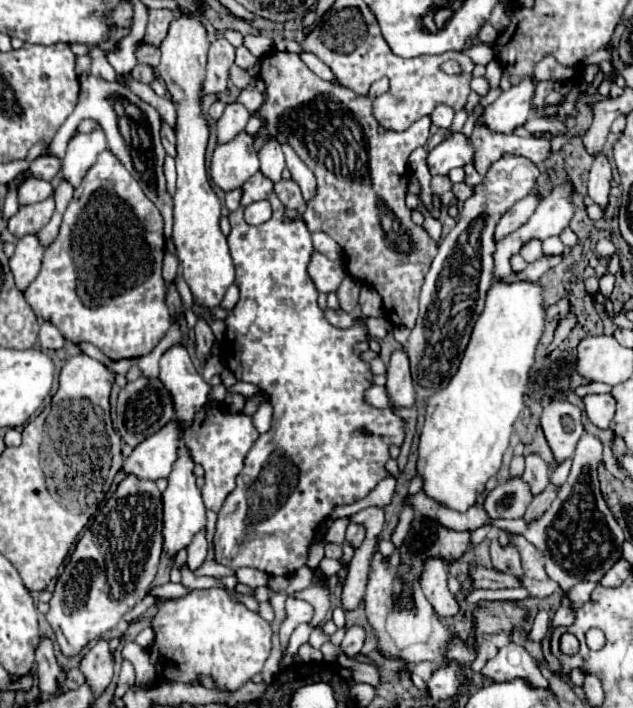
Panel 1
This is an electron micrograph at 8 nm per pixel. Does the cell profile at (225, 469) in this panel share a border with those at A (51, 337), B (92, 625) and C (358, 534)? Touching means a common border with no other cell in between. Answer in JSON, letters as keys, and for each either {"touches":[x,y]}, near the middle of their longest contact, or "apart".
{"A":"apart","B":{"touches":[141,478]},"C":"apart"}

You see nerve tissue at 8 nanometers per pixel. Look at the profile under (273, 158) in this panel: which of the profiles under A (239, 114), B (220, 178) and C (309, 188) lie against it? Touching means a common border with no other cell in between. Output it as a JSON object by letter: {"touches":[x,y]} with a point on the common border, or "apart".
{"A":"apart","B":{"touches":[258,161]},"C":{"touches":[284,155]}}

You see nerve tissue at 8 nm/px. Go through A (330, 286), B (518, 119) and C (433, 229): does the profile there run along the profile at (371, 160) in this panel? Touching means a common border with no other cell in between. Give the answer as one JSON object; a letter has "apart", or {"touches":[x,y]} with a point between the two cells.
{"A":{"touches":[345,266]},"B":"apart","C":{"touches":[429,234]}}

